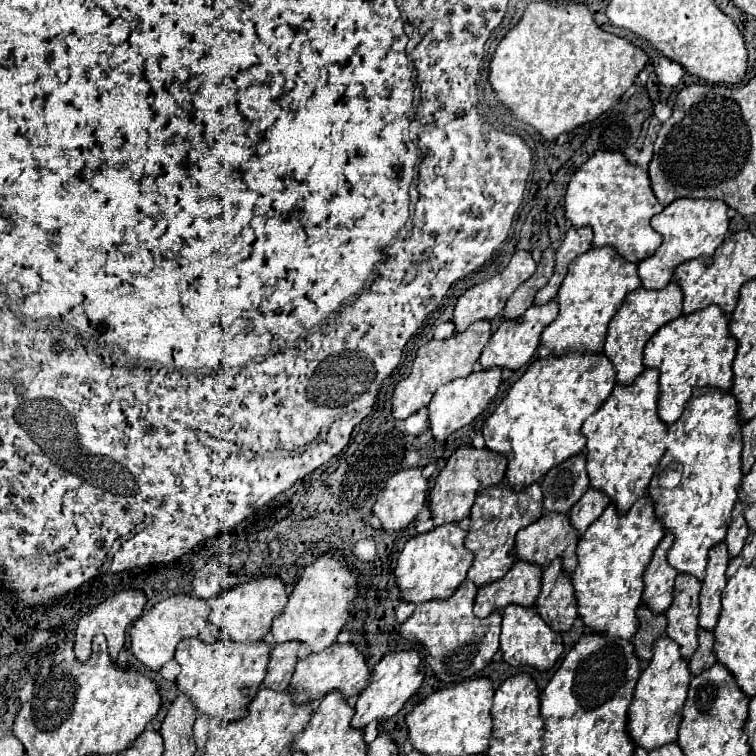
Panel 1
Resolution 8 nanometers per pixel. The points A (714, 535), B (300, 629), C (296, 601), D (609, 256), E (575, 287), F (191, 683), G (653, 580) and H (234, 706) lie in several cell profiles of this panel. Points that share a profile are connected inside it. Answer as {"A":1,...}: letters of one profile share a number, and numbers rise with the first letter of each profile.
{"A":1,"B":2,"C":2,"D":3,"E":3,"F":4,"G":5,"H":4}

